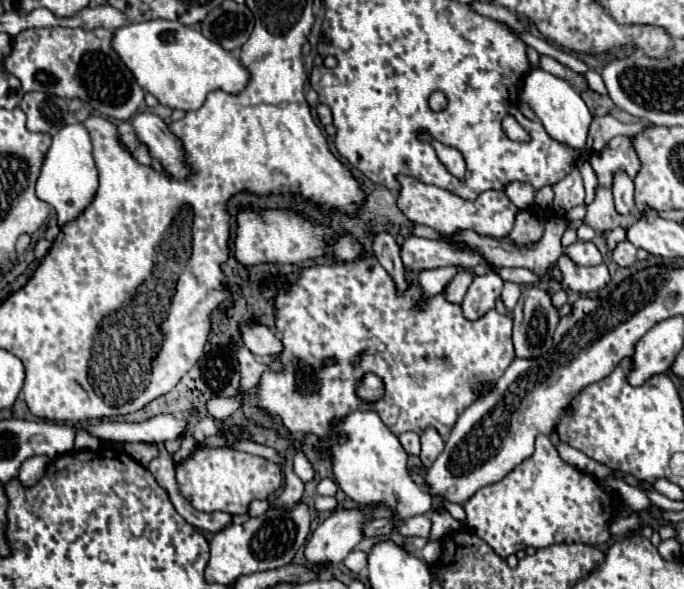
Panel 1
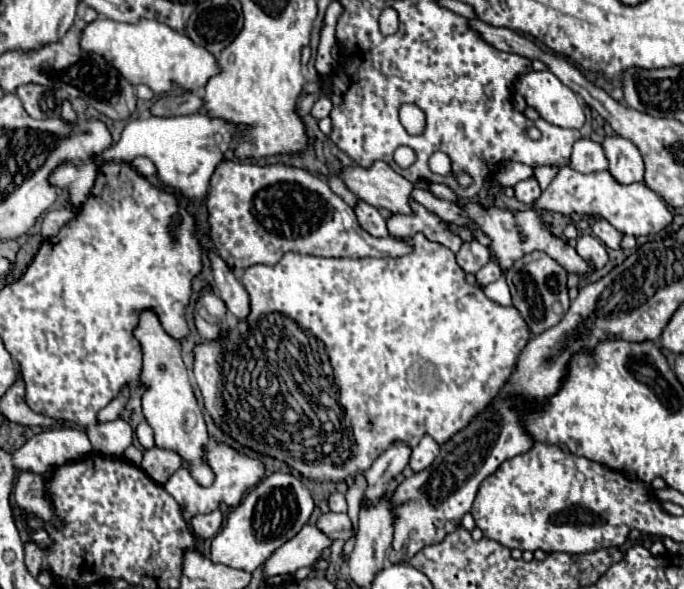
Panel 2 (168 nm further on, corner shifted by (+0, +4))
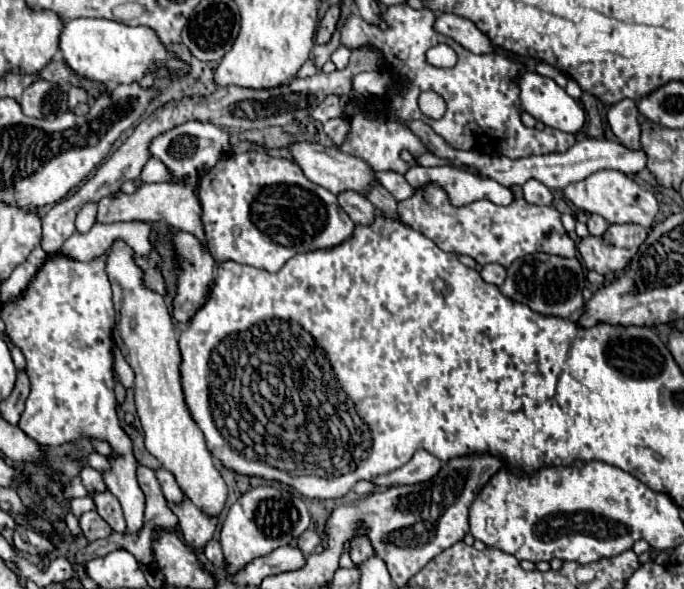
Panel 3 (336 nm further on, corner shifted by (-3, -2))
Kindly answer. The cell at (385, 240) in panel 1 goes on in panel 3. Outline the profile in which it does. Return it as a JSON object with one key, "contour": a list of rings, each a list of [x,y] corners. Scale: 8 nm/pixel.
{"contour":[[[341,191],[337,195],[337,201],[339,201],[341,209],[357,225],[369,225],[375,217],[375,207],[363,195],[359,195],[357,191]]]}

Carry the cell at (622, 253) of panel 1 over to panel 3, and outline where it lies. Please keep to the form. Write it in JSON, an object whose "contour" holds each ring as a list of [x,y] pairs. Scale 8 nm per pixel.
{"contour":[[[589,215],[587,219],[587,229],[591,235],[601,235],[607,229],[607,221],[601,215]]]}

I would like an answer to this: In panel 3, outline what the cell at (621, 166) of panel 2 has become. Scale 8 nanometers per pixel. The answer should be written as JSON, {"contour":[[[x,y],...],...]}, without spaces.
{"contour":[[[623,99],[617,105],[613,105],[607,113],[607,121],[609,121],[609,127],[613,129],[615,137],[623,145],[629,145],[629,149],[639,147],[641,121],[639,121],[637,103],[633,99]]]}

